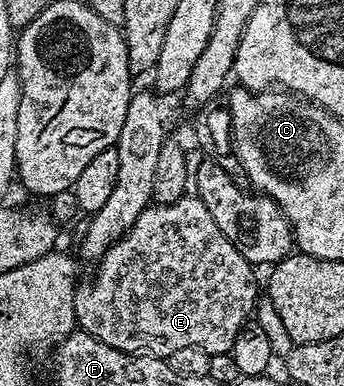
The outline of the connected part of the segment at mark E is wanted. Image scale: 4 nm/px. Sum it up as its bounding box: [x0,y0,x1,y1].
[75,196,256,359]

